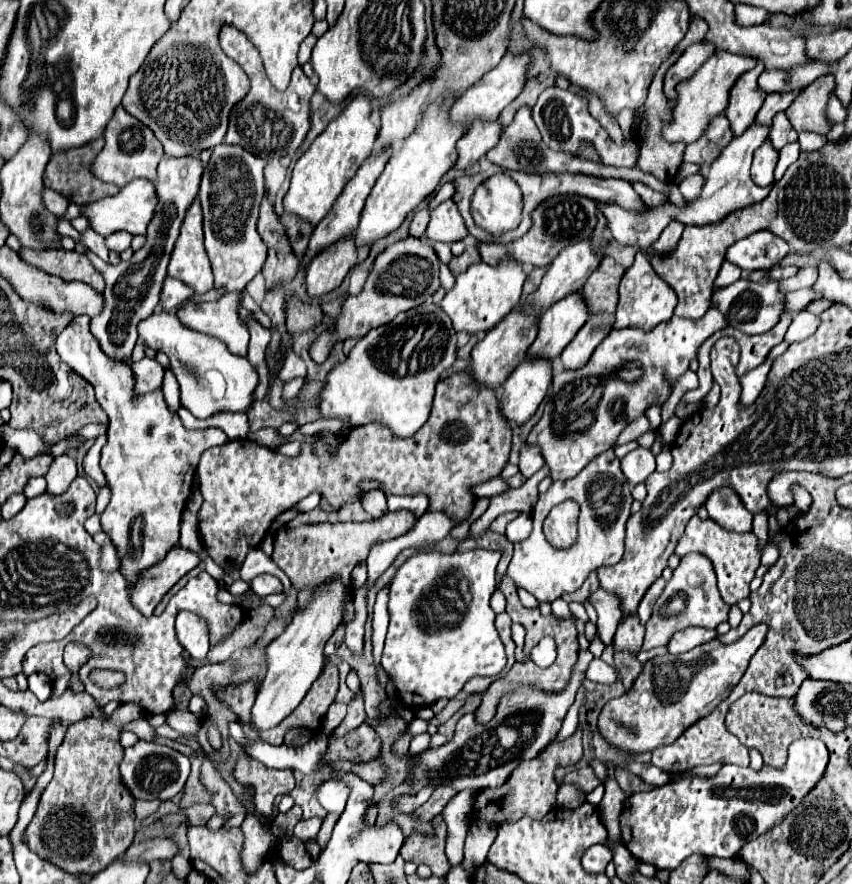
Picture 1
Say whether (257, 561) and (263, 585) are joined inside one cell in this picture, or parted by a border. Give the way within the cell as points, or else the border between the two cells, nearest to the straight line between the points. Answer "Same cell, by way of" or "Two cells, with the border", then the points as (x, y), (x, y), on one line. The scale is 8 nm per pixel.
Two cells, with the border (249, 582), (252, 581), (252, 579), (254, 579), (254, 577), (257, 577), (258, 575), (272, 574), (281, 579), (281, 582), (285, 590)

